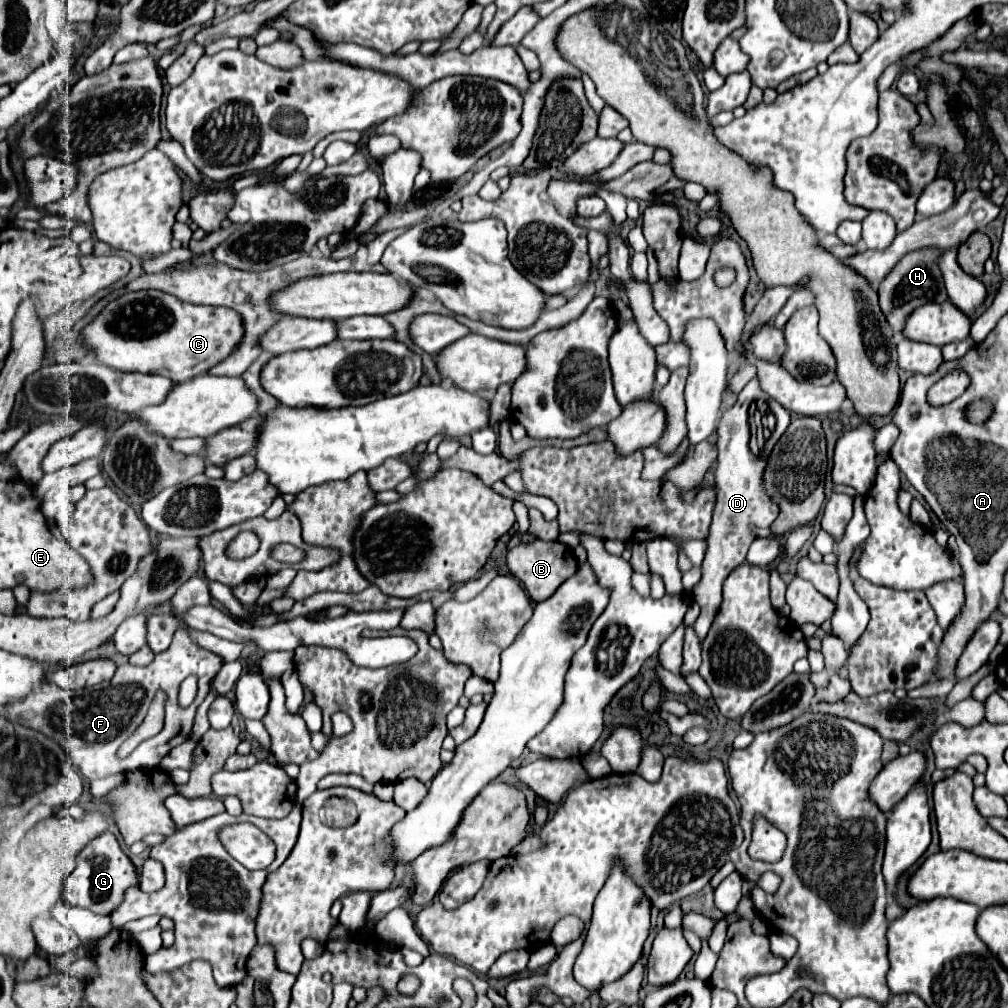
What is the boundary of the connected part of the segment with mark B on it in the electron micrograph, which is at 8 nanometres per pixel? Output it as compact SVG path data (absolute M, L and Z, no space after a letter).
M536 540L528 546L514 546L512 550L508 550L506 562L508 562L510 572L526 586L526 590L534 602L550 598L556 592L556 588L564 580L568 580L578 568L572 548L568 548L560 542L546 542L546 540Z

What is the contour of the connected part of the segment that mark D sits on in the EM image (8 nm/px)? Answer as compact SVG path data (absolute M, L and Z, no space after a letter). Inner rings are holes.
M756 376L744 386L744 390L738 396L738 402L730 410L726 410L720 418L718 460L716 460L716 472L714 472L716 506L712 512L710 534L706 538L706 554L702 560L702 578L692 588L694 602L702 610L696 624L694 624L694 630L700 640L706 638L706 634L712 626L712 620L716 618L716 614L720 610L722 584L724 584L726 576L746 560L748 546L756 538L748 526L754 522L756 526L768 528L772 524L772 520L778 516L778 506L772 500L768 500L768 496L764 494L762 472L764 472L764 464L766 464L768 454L772 452L778 438L786 432L788 424L790 424L790 412L782 404L772 400L772 396L768 396L760 388L760 382ZM754 402L756 404L760 402L760 406L766 406L766 434L764 434L764 444L758 446L758 452L754 452L750 448L752 434L750 434L750 424L748 424L748 410L750 410L750 404L754 404Z

